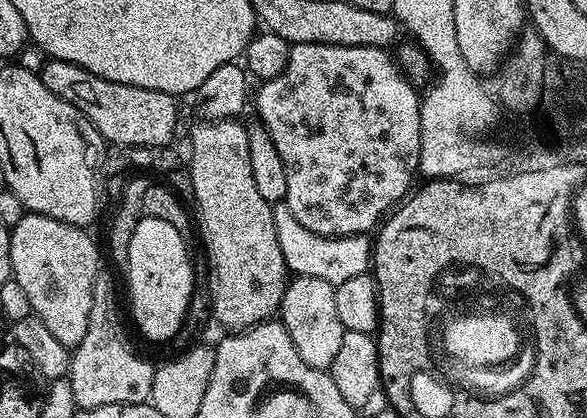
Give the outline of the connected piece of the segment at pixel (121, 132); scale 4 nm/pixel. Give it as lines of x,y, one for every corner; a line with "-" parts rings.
56,58
48,60
43,71
38,74
39,79
61,100
73,104
79,113
87,119
88,123
103,138
108,138
116,146
169,146
172,145
171,137
179,126
179,110
175,107
176,99
165,92
157,92
153,88
137,88
133,84
117,84
113,80
105,80
101,76
93,76
85,68
77,64
69,64
65,60

